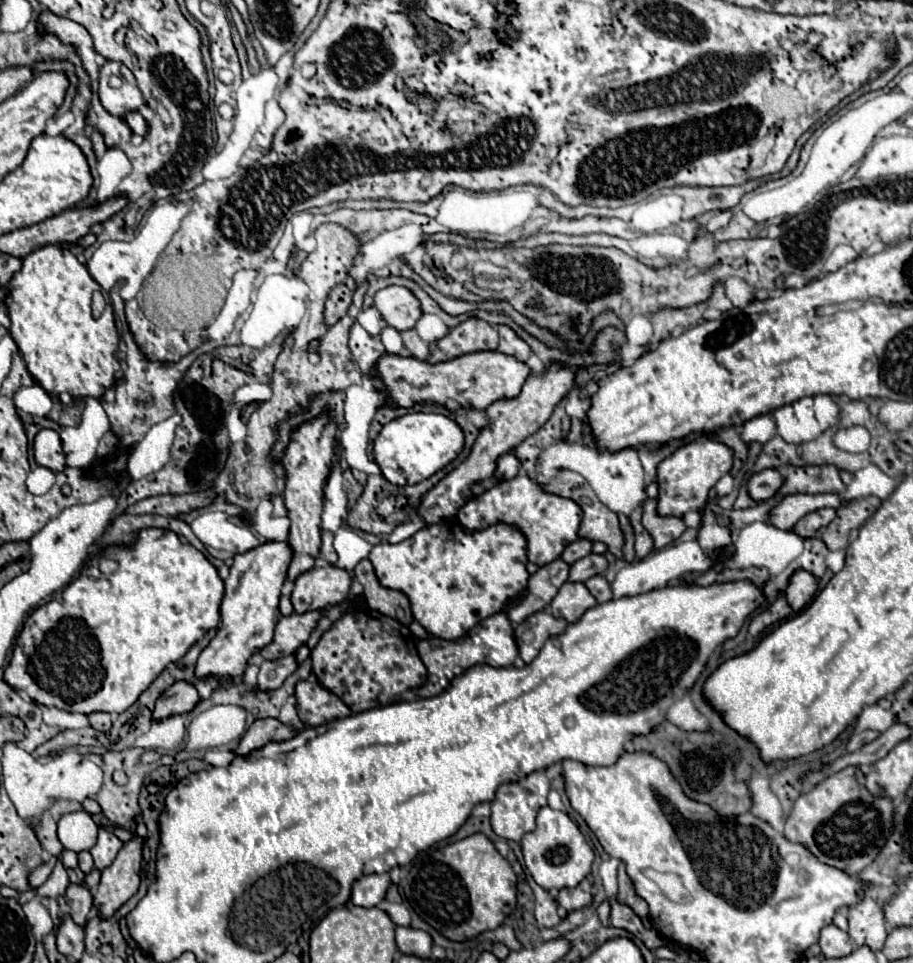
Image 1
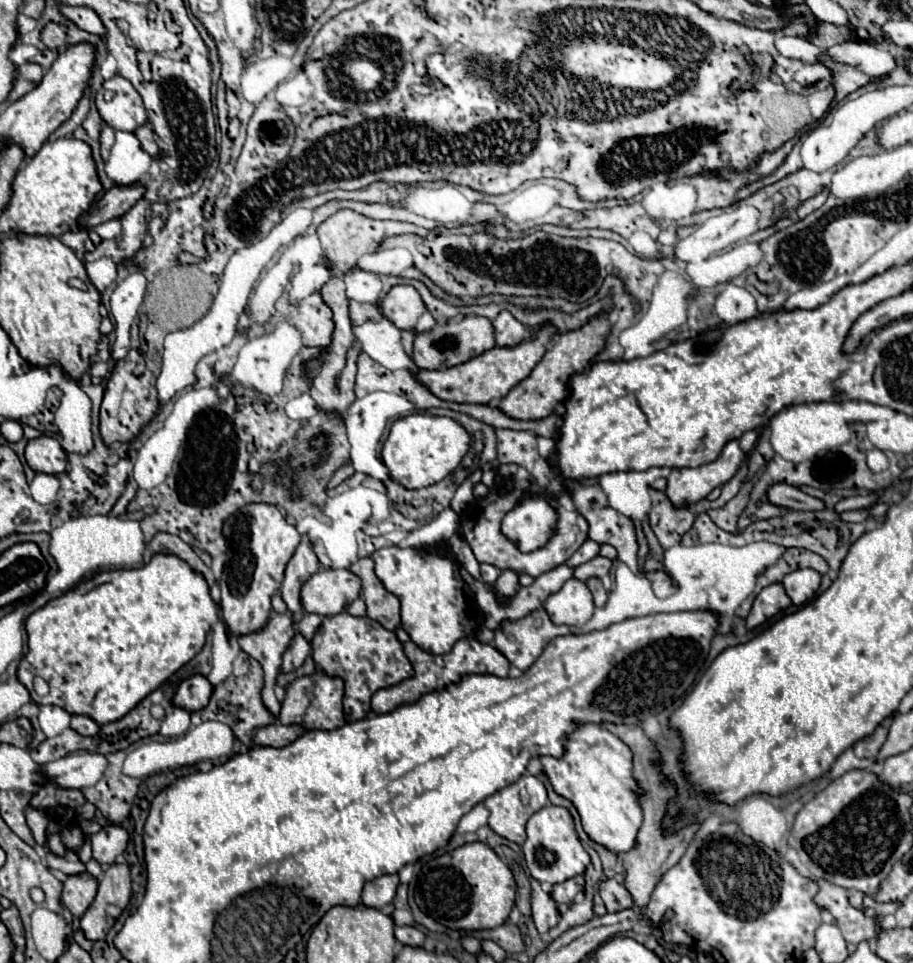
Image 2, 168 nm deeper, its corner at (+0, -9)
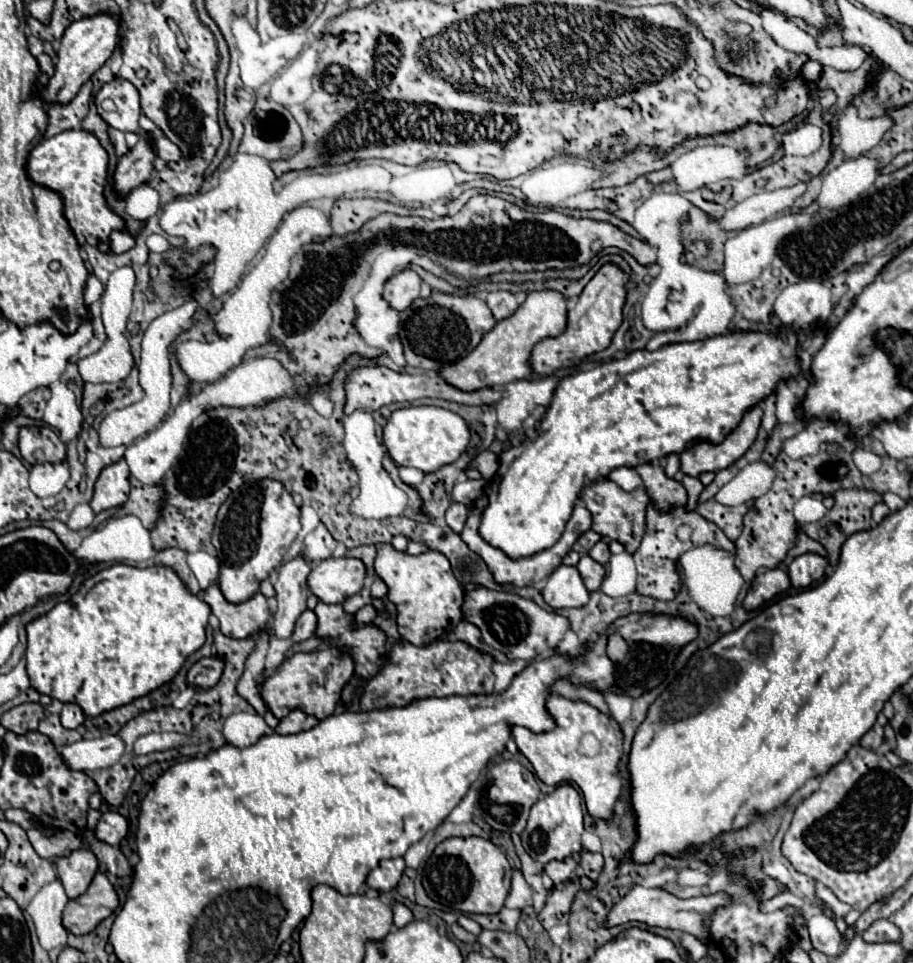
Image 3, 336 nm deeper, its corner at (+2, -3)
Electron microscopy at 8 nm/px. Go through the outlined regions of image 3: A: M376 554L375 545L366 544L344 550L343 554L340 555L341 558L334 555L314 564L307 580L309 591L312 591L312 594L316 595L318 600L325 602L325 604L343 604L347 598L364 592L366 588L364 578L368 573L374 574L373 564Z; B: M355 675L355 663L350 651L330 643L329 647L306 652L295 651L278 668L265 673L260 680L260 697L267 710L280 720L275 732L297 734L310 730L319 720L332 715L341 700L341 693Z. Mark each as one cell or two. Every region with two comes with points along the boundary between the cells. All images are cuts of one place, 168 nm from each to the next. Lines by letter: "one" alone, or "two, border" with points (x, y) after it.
A: two, border (343, 554), (357, 557), (368, 572)
B: two, border (319, 719), (314, 714), (305, 713), (299, 708), (294, 708), (280, 720)

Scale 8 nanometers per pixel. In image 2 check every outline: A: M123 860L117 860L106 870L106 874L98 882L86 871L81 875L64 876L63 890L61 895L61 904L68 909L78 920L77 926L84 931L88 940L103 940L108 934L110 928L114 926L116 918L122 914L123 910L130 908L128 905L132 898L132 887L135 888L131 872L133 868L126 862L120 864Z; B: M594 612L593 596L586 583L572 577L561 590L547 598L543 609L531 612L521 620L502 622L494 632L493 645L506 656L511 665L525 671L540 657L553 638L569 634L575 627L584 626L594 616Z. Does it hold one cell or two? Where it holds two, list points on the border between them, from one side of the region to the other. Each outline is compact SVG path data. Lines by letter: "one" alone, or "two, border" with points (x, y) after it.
A: two, border (99, 882), (96, 886), (93, 900), (78, 920)
B: two, border (544, 608), (553, 623), (565, 624), (571, 628)

